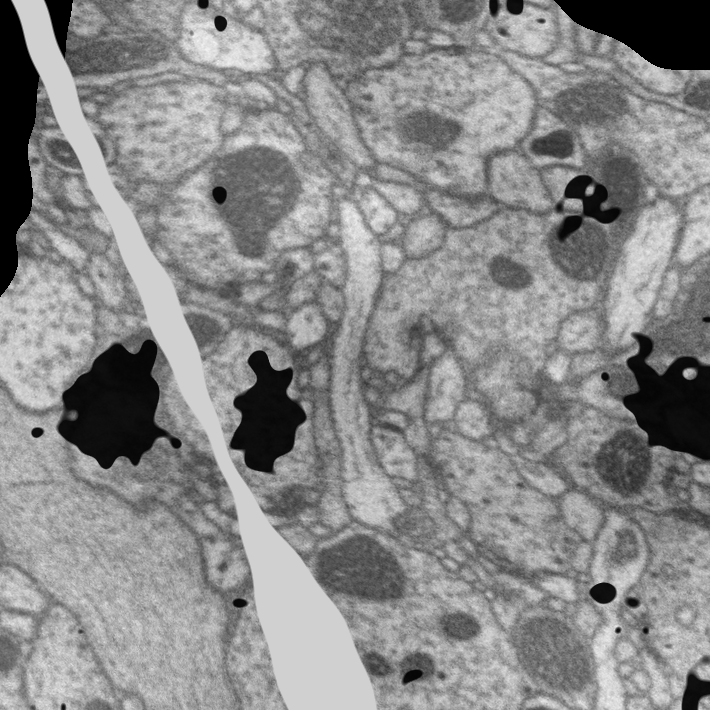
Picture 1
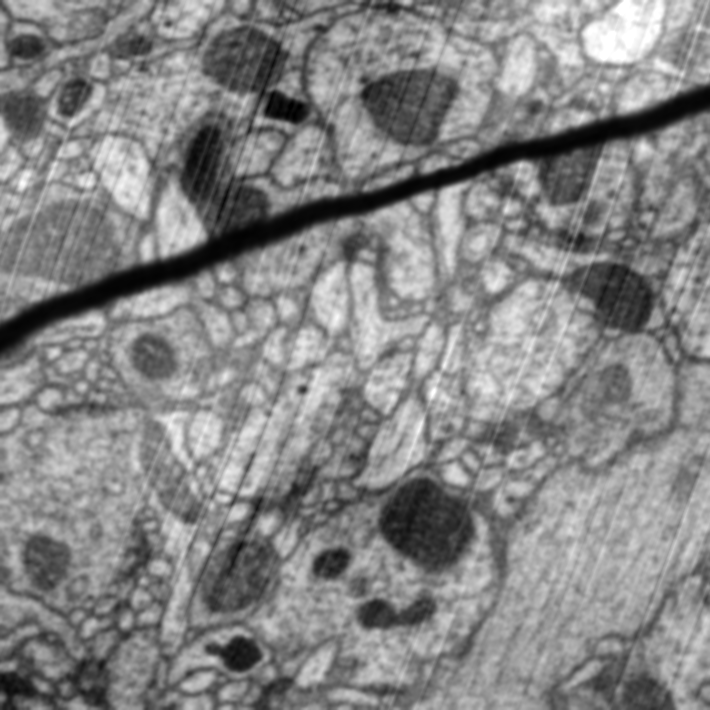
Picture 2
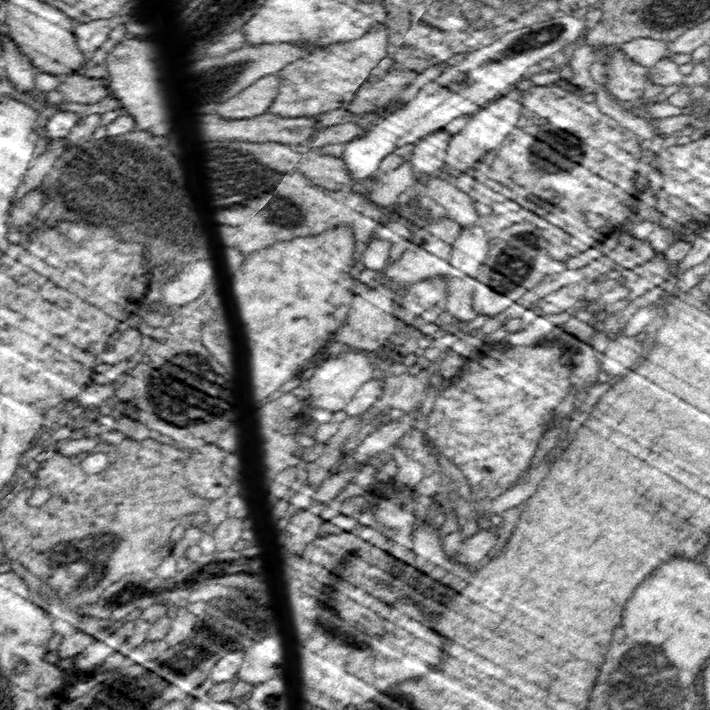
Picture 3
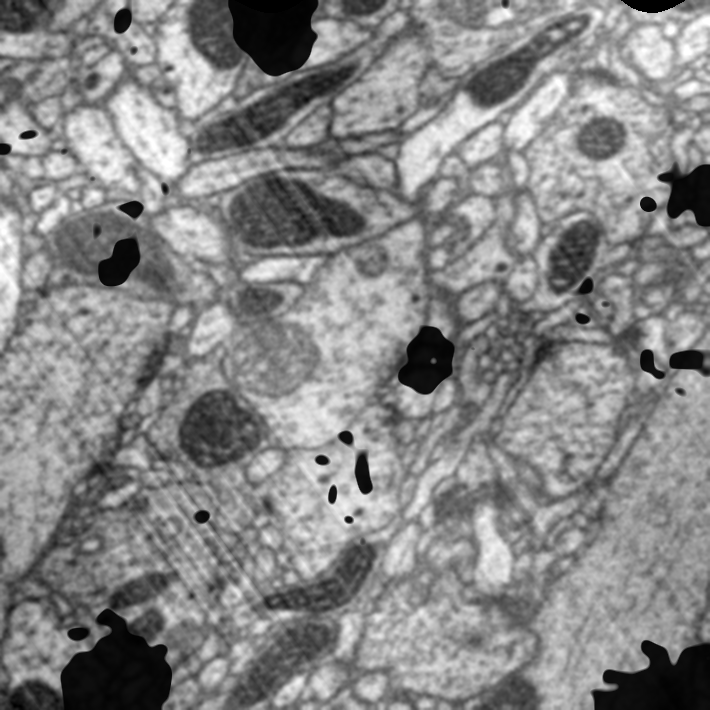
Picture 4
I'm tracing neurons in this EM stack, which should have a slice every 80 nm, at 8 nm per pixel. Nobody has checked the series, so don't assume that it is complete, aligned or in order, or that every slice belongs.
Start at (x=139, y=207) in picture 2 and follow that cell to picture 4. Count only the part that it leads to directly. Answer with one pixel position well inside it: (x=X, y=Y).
(x=86, y=130)

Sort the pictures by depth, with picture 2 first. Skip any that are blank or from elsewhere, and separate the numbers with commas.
2, 1, 3, 4

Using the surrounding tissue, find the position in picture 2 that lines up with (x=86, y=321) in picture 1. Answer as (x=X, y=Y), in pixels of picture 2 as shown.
(x=682, y=264)

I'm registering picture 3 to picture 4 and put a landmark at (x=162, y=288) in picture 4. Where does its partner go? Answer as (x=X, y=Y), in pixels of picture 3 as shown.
(x=164, y=225)

